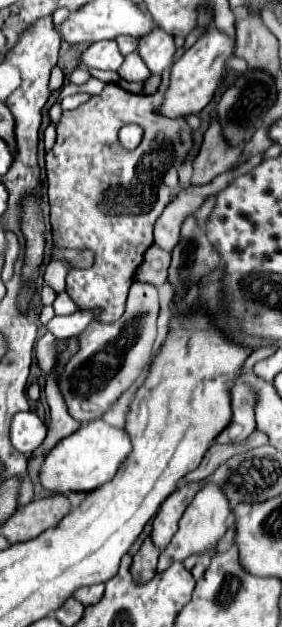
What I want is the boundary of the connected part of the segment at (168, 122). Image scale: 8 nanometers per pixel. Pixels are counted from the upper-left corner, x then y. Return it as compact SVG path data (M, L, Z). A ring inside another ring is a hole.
M169 71L161 75L161 85L153 95L135 95L121 89L117 83L105 83L99 95L81 103L73 111L63 111L63 117L57 125L57 141L47 153L47 193L55 245L77 249L87 247L95 251L95 263L91 269L71 269L67 273L67 293L79 309L101 307L97 321L115 321L119 315L123 315L131 277L141 265L143 253L153 243L153 225L165 205L171 201L173 191L179 185L177 171L193 149L193 135L187 119L169 119L159 113L159 105L163 103L167 87ZM125 123L135 123L143 127L143 141L135 151L119 149L117 131Z

